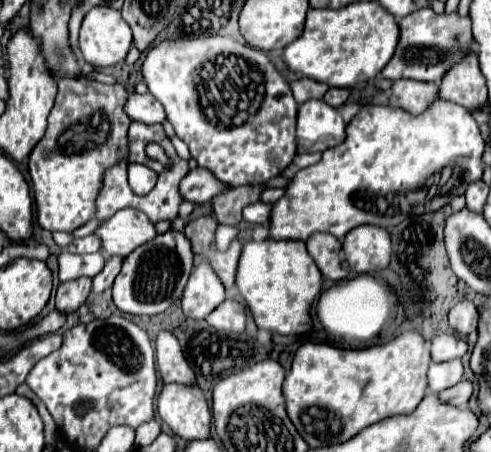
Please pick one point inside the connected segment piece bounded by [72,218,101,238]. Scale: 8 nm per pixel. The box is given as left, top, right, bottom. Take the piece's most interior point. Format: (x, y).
(88, 228)

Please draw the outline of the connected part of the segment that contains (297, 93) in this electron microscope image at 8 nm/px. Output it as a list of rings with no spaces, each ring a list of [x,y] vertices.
[[[301,78],[301,80],[297,80],[297,82],[291,84],[291,90],[293,90],[293,96],[295,96],[297,104],[303,104],[303,102],[307,102],[311,98],[323,100],[323,96],[329,90],[329,86],[327,84],[317,84],[315,80]]]

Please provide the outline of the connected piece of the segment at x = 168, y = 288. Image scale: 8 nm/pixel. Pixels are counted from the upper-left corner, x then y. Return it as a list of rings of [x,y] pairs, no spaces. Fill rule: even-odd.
[[[169,230],[155,236],[147,244],[135,248],[123,262],[123,268],[113,284],[113,302],[127,314],[161,314],[181,298],[193,268],[193,252],[189,240],[179,230]]]

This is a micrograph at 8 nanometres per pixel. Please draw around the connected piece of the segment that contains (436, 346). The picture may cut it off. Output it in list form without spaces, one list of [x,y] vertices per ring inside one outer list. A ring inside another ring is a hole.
[[[439,334],[431,342],[431,356],[433,356],[433,362],[445,362],[445,360],[461,358],[467,352],[467,348],[469,348],[467,342],[461,338]]]

